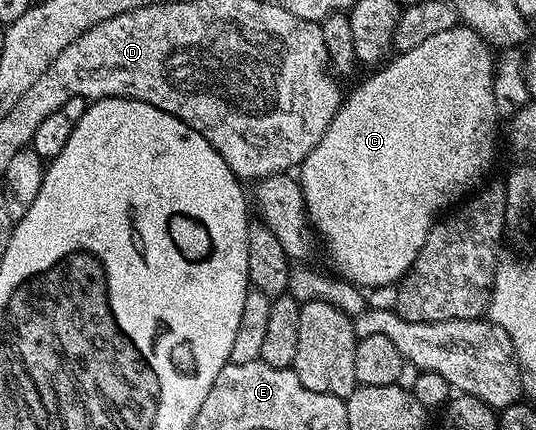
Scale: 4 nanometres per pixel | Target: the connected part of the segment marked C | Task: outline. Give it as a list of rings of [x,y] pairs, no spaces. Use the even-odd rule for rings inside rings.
[[[458,24],[452,26],[447,32],[439,32],[436,36],[430,36],[416,48],[400,51],[396,56],[390,57],[384,65],[374,69],[377,71],[366,82],[361,82],[354,88],[350,98],[348,95],[342,101],[327,132],[323,132],[319,144],[311,148],[311,152],[303,159],[299,167],[299,181],[301,192],[305,197],[305,212],[308,221],[316,233],[317,230],[321,233],[321,238],[325,241],[326,248],[329,249],[329,258],[333,261],[334,268],[338,270],[334,271],[340,277],[362,288],[389,286],[392,282],[393,285],[400,283],[419,256],[429,235],[429,230],[432,229],[438,215],[448,211],[454,204],[460,203],[474,189],[472,186],[492,168],[493,153],[497,150],[497,121],[499,121],[493,91],[495,54],[492,52],[494,53],[490,43],[478,36],[471,27]]]

